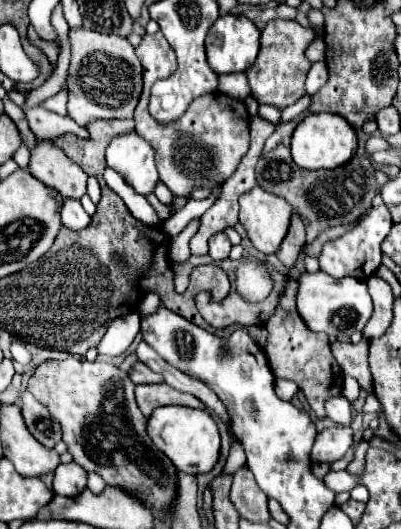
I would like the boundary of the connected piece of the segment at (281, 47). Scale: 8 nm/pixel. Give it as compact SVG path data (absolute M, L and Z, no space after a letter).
M274 19L266 25L260 39L260 53L256 63L246 71L252 97L260 105L274 105L278 109L284 109L288 105L294 105L304 95L304 81L310 67L310 61L306 59L304 51L306 47L316 39L314 29L302 27L296 21L284 21Z

